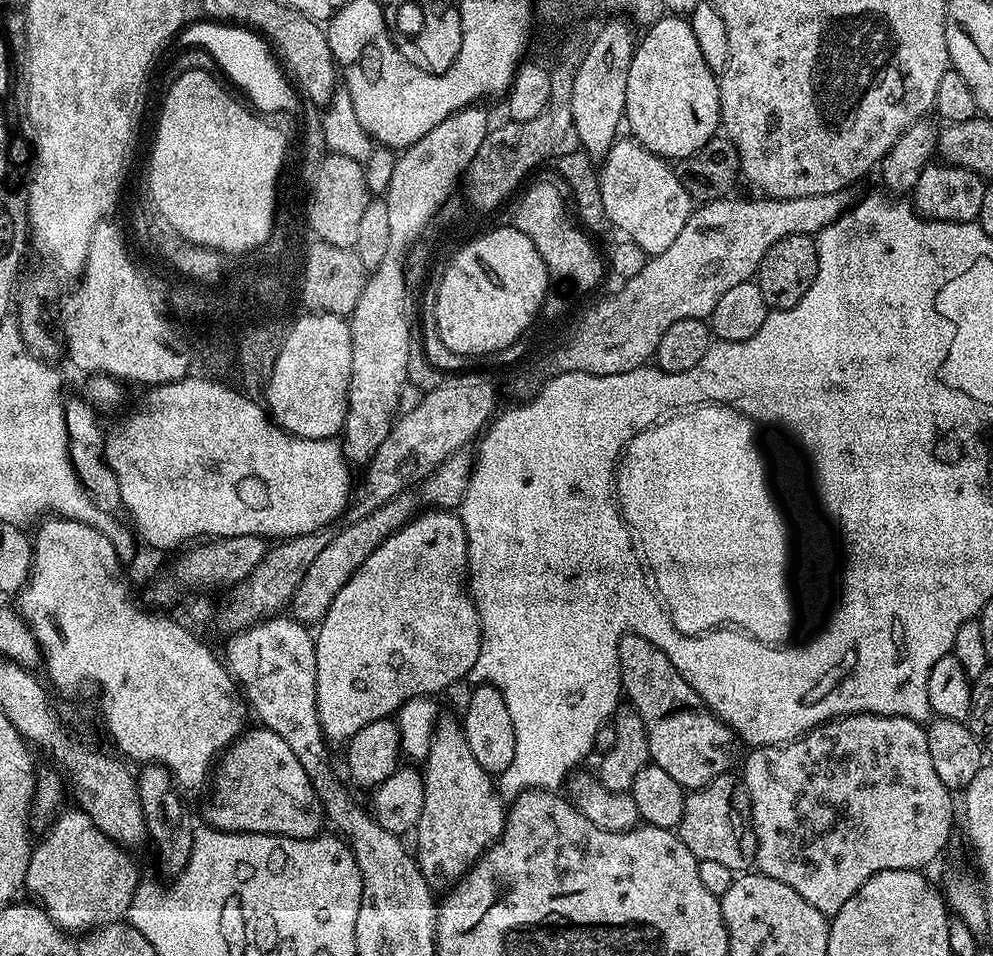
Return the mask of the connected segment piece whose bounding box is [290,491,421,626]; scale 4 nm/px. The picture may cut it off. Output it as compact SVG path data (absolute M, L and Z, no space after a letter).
M411 491L400 493L390 502L378 506L378 510L374 510L374 514L366 514L366 518L362 518L362 522L345 523L344 529L333 535L332 541L322 549L322 554L318 554L318 558L314 558L310 570L306 570L306 578L302 578L298 590L292 595L290 605L292 619L305 626L319 625L330 602L334 602L334 594L338 594L338 590L342 590L342 586L346 586L346 582L354 574L354 570L358 570L358 566L362 566L362 562L366 562L366 558L370 558L370 554L374 554L374 550L383 540L390 538L390 534L394 534L403 524L407 524L417 515L418 509L421 507L421 505L419 506L420 500L412 495Z

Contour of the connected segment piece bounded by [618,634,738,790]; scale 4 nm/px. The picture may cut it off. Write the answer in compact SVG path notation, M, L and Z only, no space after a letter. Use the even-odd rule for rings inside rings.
M635 634L623 636L618 642L618 662L620 663L620 687L627 703L635 708L642 718L648 735L648 754L651 763L666 770L666 774L670 774L670 778L674 778L674 782L678 782L685 790L704 788L723 772L732 772L735 764L737 767L736 733L732 731L730 725L725 724L716 713L704 705L694 686L690 686L690 682L686 682L686 678L678 674L674 662L670 662L668 655L658 645Z

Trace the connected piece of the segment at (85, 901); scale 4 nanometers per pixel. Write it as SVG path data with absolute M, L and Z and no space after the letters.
M79 807L61 811L51 821L52 829L33 847L32 857L26 870L24 888L32 891L48 917L69 934L83 934L99 925L119 921L127 915L130 900L140 881L138 866L125 845L111 840Z

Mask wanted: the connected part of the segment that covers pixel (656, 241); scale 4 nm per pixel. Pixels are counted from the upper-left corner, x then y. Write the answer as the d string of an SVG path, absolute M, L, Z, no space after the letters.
M631 138L617 139L598 171L602 206L606 206L609 225L642 246L649 257L667 250L674 238L678 238L682 226L686 226L694 207L692 196L682 186L679 171L664 157L646 150Z

